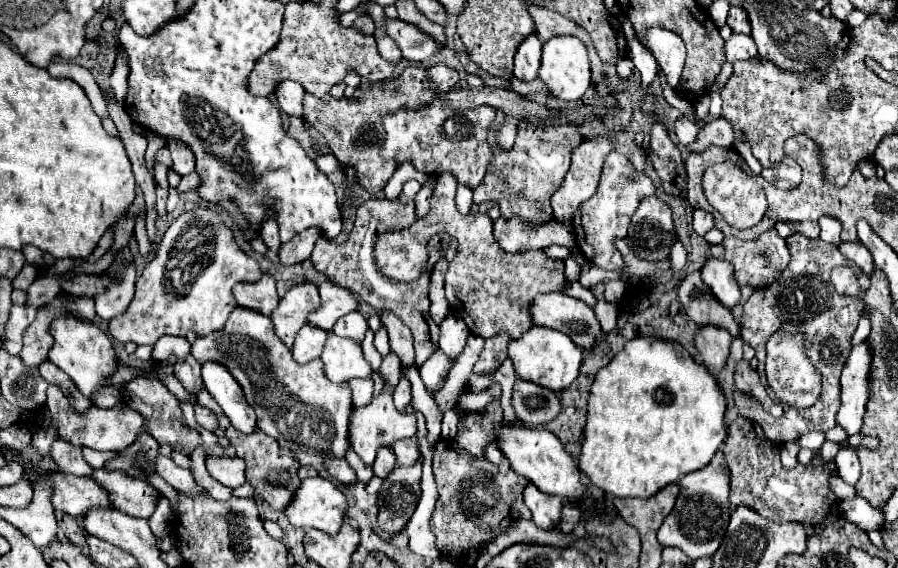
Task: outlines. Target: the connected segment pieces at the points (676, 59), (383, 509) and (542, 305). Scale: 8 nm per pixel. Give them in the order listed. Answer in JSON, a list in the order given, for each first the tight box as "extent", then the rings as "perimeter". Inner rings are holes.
[{"extent":[636,28,686,88],"perimeter":[[[650,28],[650,30],[646,30],[644,36],[640,36],[636,32],[636,40],[652,52],[658,66],[664,70],[668,84],[672,88],[676,88],[682,68],[684,68],[684,58],[686,58],[686,48],[684,48],[682,40],[678,40],[678,36],[674,36],[674,32],[664,30],[664,28]]]},{"extent":[378,464,422,534],"perimeter":[[[422,464],[396,466],[378,490],[378,528],[398,534],[408,524],[420,500]]]},{"extent":[528,292,602,348],"perimeter":[[[564,292],[538,294],[528,306],[532,324],[554,328],[572,338],[576,346],[592,348],[602,334],[594,310],[582,300],[570,298]]]}]

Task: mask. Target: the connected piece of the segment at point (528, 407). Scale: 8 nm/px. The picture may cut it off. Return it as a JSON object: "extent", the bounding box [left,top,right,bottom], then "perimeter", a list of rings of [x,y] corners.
{"extent":[512,378,560,426],"perimeter":[[[518,378],[512,388],[512,408],[526,426],[542,426],[560,412],[560,400],[556,392]]]}

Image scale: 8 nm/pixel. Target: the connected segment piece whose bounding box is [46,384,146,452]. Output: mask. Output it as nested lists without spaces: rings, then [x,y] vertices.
[[[50,384],[48,388],[48,410],[52,416],[52,422],[58,428],[60,436],[66,436],[74,446],[88,446],[92,450],[114,450],[120,452],[124,448],[128,448],[128,444],[132,444],[132,440],[136,440],[138,432],[146,430],[142,416],[138,416],[138,412],[126,408],[124,404],[116,404],[114,408],[88,408],[86,412],[76,412],[66,396],[60,396],[60,388]]]

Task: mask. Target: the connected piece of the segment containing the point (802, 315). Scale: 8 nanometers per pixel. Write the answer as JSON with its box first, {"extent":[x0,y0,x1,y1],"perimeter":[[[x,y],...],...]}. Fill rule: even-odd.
{"extent":[740,234,870,444],"perimeter":[[[792,234],[786,238],[786,246],[790,250],[790,264],[780,272],[780,276],[772,284],[754,290],[754,294],[744,302],[740,334],[742,340],[756,350],[756,358],[760,362],[758,372],[764,372],[766,342],[774,332],[782,330],[786,334],[788,332],[804,334],[804,348],[806,352],[810,352],[806,356],[822,374],[822,392],[818,398],[820,402],[816,402],[808,410],[790,406],[790,409],[784,412],[784,416],[779,418],[780,420],[774,418],[774,422],[760,422],[768,440],[776,444],[796,440],[812,430],[828,432],[830,428],[834,428],[834,416],[838,410],[838,380],[844,362],[848,360],[848,350],[852,348],[850,340],[858,326],[864,304],[862,298],[838,296],[834,292],[830,284],[830,268],[834,268],[836,264],[846,264],[856,272],[862,292],[866,292],[866,288],[870,286],[870,276],[864,274],[860,268],[854,268],[854,264],[850,264],[850,260],[846,260],[840,254],[840,250],[832,244],[826,244],[822,240],[810,240],[802,234]]]}

